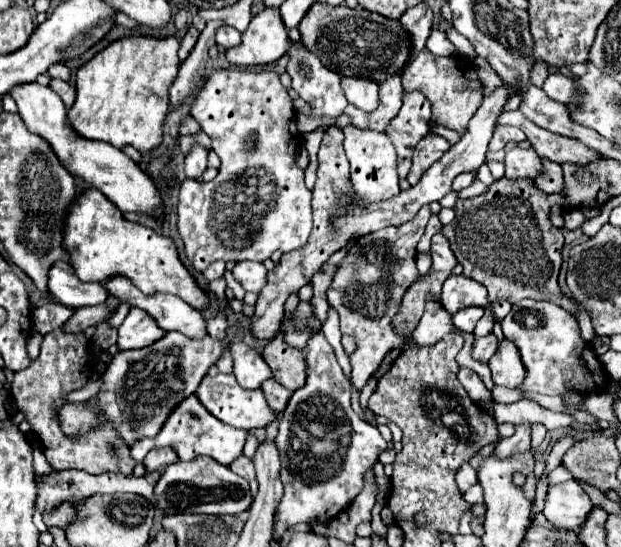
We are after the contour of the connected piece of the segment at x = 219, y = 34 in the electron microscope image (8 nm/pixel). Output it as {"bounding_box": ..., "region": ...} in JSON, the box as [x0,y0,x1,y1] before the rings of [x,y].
{"bounding_box":[216,25,242,49],"region":[[[222,25],[222,27],[216,31],[216,43],[222,45],[222,47],[226,47],[226,49],[238,45],[240,39],[242,39],[242,35],[240,35],[236,29],[228,27],[228,25]]]}

